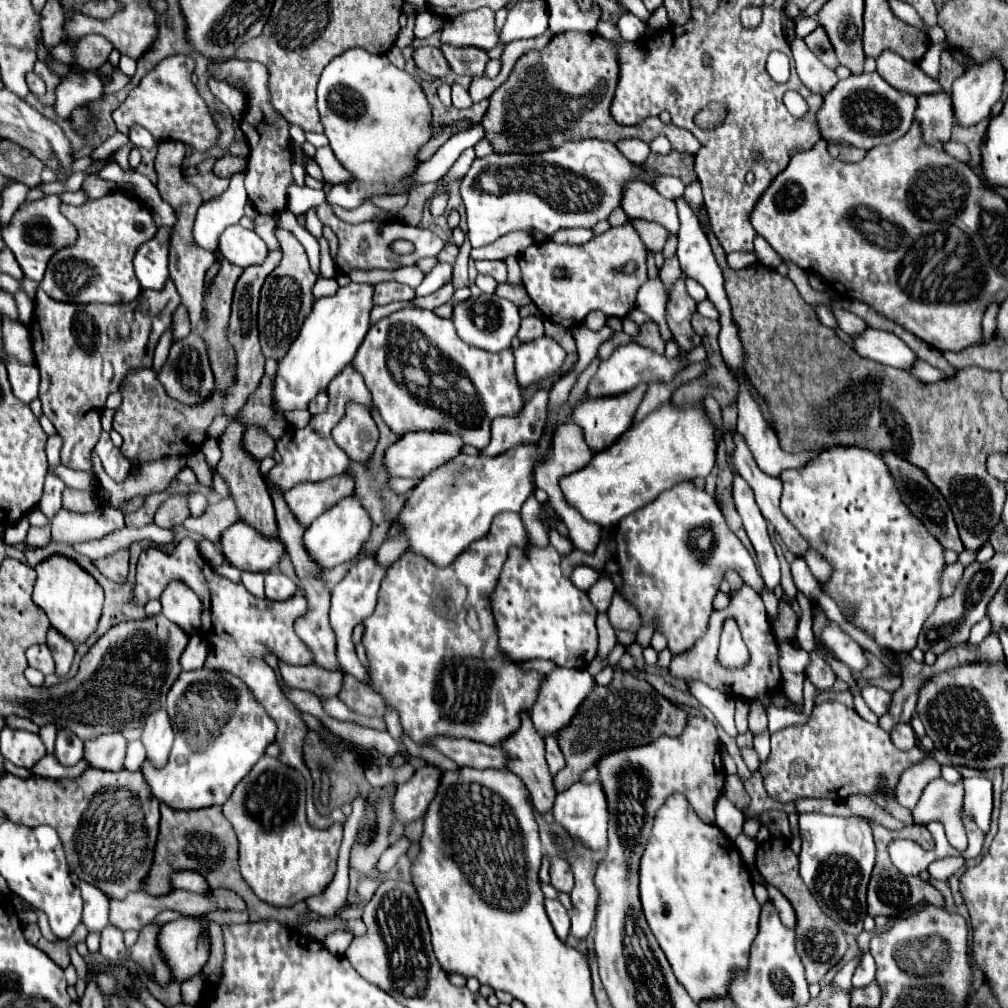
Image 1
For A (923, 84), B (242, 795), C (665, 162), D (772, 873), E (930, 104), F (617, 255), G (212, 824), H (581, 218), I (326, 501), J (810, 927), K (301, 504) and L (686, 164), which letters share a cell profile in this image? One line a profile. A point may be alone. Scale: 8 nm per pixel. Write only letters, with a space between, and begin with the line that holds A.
A
B
C L
D J
E
F
G
H
I K

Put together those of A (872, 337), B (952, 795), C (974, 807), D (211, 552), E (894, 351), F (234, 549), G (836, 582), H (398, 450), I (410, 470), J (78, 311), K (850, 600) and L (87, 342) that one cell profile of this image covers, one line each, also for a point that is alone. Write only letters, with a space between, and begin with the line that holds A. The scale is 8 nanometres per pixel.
A E
B
C
D
F
G K
H I
J L

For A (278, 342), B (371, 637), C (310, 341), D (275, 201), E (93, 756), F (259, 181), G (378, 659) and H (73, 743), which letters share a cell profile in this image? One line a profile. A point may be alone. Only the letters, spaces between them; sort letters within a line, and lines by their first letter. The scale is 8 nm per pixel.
A
B G
C
D F
E
H

